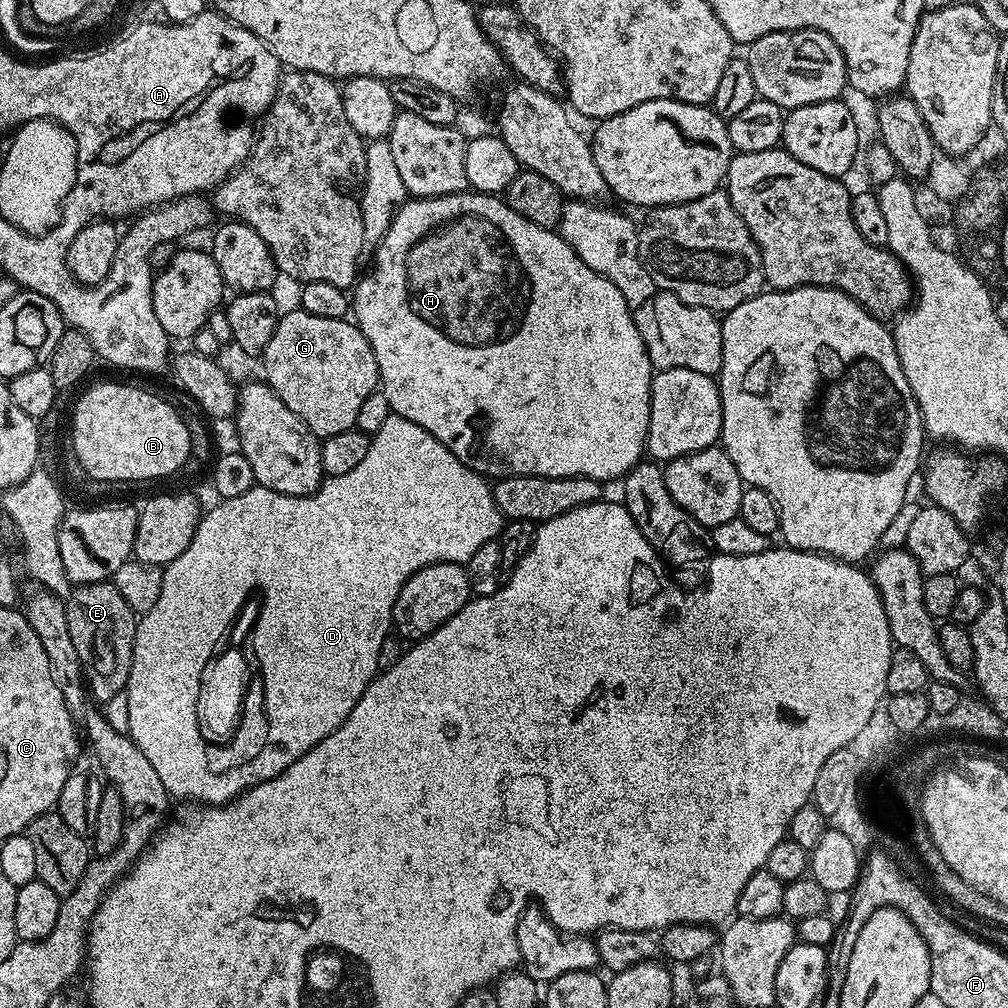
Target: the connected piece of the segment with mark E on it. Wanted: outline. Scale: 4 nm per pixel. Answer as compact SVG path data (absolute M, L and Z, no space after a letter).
M101 582L99 584L82 584L71 589L64 605L66 622L70 626L70 638L74 638L74 647L78 650L78 658L82 662L84 679L91 699L112 700L116 695L123 693L128 686L130 666L132 665L132 647L136 637L137 613L118 594L115 583Z

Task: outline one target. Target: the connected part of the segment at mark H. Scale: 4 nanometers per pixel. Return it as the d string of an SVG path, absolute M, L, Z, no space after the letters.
M469 190L459 192L458 194L450 194L449 196L412 198L401 206L394 218L394 222L390 222L390 230L386 230L382 242L376 245L376 251L371 257L370 263L372 263L372 269L365 276L363 273L354 285L356 293L353 291L350 296L350 312L354 317L356 327L364 335L366 342L370 342L370 346L374 350L374 358L378 362L378 370L380 371L380 384L395 415L414 422L414 426L422 426L422 430L426 430L434 438L438 438L438 442L442 442L442 446L446 446L451 450L467 468L473 468L475 472L479 472L488 478L499 478L502 476L545 476L546 478L585 476L591 480L601 482L607 482L607 480L619 481L635 464L641 463L648 443L650 394L652 393L652 378L654 375L648 351L642 342L642 334L638 334L638 326L636 325L633 309L628 307L626 298L622 298L622 293L619 292L618 286L614 286L614 282L602 278L602 274L590 270L590 266L586 266L586 262L582 262L582 258L578 258L578 254L574 254L572 247L560 237L559 231L543 228L542 226L534 226L534 222L526 222L526 218L522 218L522 214L515 212L507 202L496 194L485 194Z

